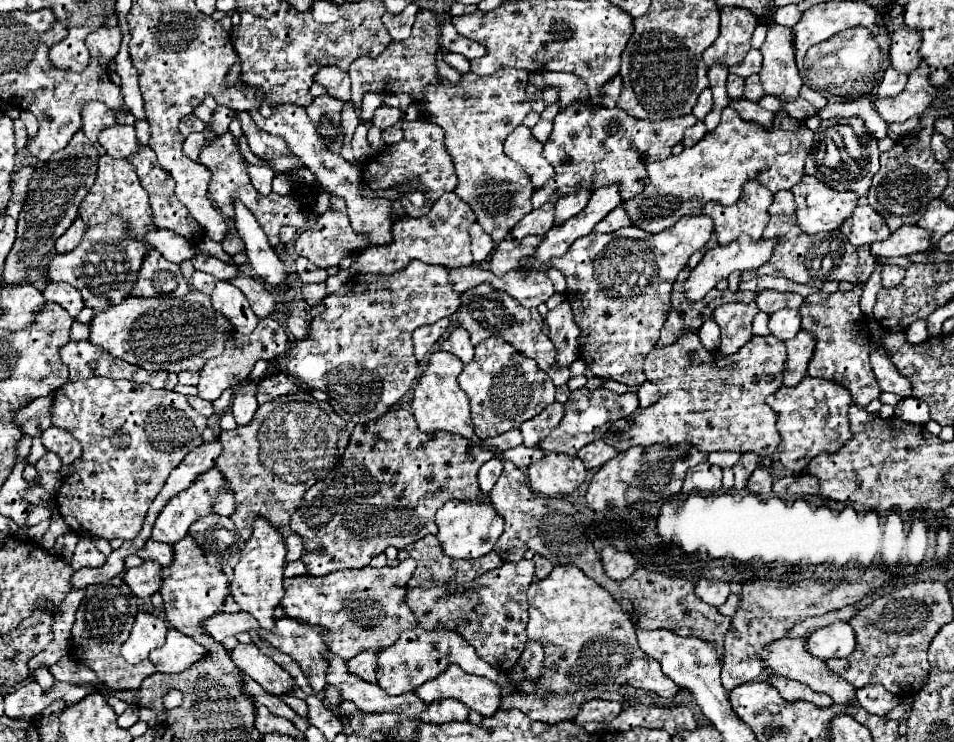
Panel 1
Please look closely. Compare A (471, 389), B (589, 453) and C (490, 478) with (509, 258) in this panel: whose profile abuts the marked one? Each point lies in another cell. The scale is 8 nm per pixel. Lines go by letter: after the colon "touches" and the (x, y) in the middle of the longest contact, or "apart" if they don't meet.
A: apart
B: apart
C: apart

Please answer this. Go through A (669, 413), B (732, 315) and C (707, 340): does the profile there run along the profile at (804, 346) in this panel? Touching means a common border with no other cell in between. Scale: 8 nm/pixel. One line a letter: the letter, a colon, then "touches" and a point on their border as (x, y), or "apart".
A: touches (785, 363)
B: apart
C: apart

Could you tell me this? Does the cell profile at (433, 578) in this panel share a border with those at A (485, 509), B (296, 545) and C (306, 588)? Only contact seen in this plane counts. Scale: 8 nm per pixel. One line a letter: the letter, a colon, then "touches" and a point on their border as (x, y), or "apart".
A: touches (458, 558)
B: apart
C: touches (414, 569)

